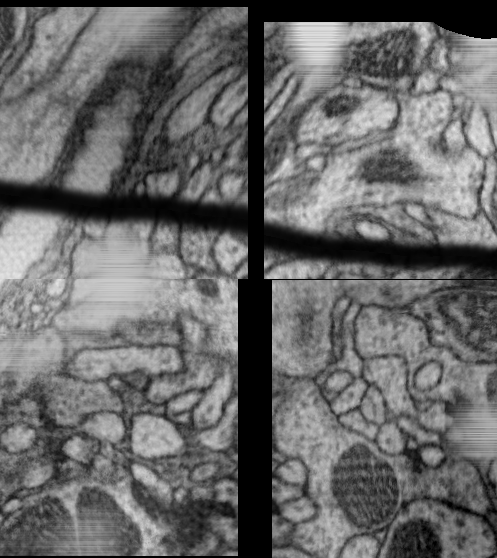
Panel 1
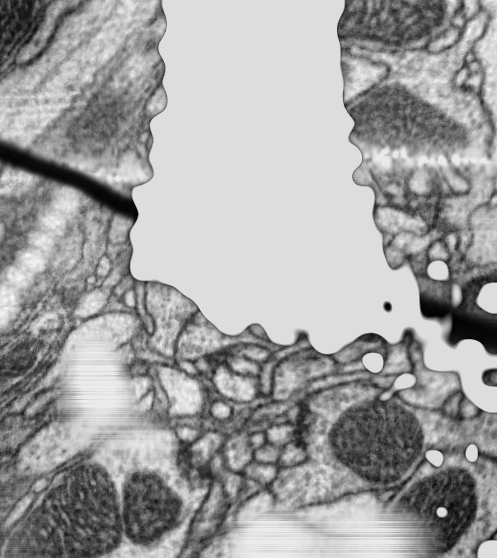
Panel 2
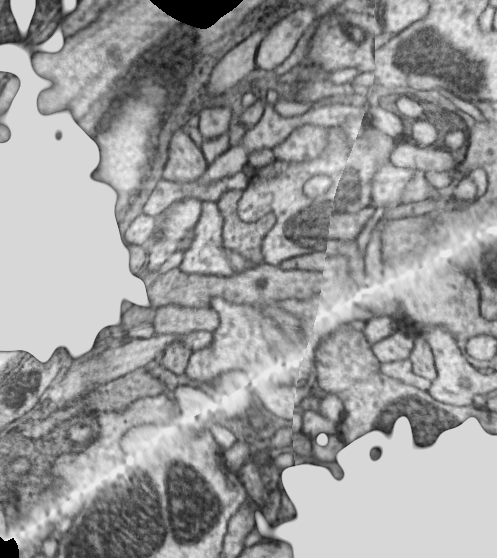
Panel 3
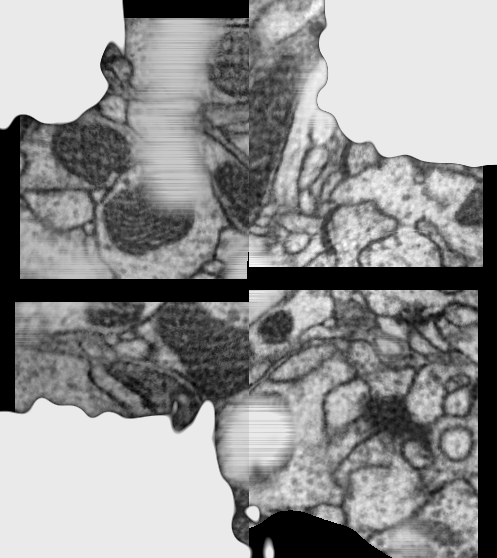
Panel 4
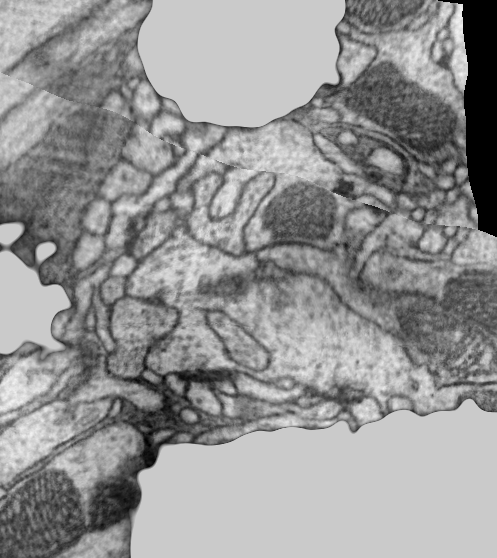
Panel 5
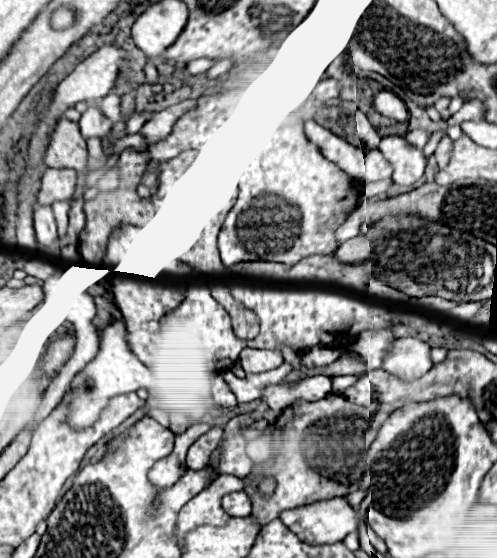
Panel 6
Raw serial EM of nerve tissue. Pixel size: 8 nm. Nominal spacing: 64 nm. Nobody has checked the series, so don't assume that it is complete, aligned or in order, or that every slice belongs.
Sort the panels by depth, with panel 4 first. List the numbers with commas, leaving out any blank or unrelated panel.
4, 6, 5, 2, 3, 1

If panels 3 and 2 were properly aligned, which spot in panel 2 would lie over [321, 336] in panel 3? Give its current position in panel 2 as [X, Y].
[274, 354]

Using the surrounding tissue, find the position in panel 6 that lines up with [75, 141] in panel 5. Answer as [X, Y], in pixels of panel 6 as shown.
[2, 166]

